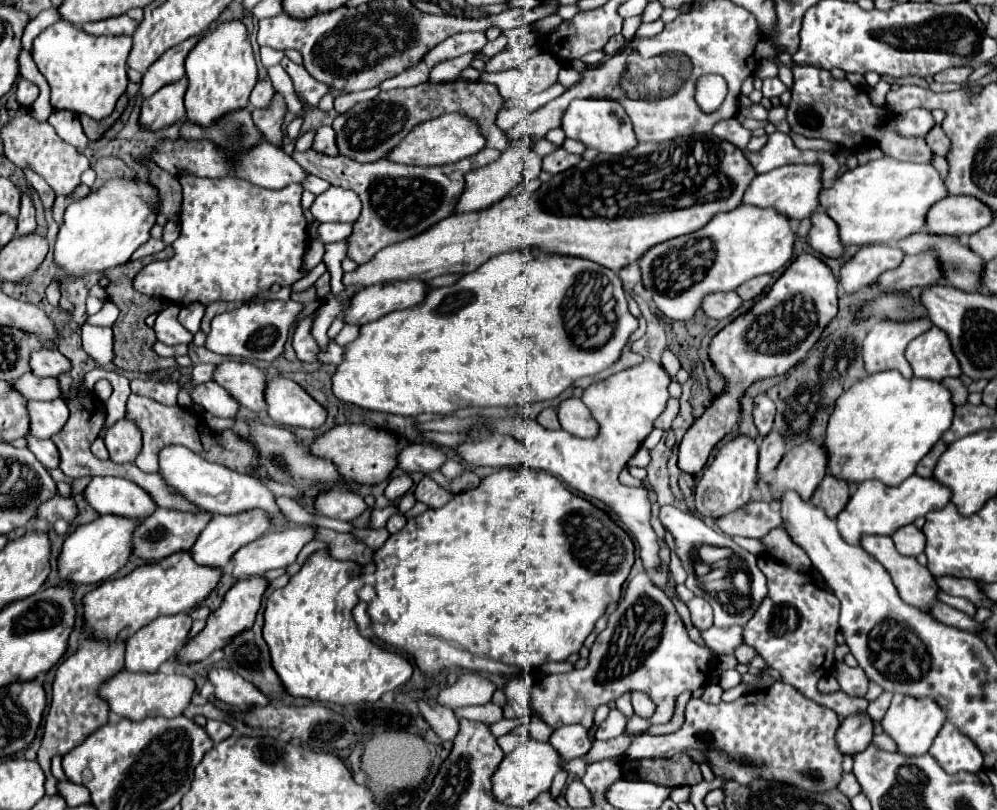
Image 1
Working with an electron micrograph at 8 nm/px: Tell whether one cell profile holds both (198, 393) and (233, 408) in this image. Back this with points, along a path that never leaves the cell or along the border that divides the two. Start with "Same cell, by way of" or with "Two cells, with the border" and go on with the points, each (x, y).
Same cell, by way of (216, 401)

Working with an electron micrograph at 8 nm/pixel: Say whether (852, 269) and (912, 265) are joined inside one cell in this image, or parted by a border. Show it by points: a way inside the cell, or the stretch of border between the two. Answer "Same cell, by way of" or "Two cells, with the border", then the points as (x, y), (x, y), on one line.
Two cells, with the border (877, 285), (878, 279), (883, 275), (883, 272), (892, 270), (893, 268), (899, 266), (899, 264), (901, 264), (906, 255)

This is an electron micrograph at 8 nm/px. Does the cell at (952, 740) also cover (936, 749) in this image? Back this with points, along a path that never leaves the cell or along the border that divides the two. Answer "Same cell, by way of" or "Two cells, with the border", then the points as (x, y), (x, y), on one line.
Same cell, by way of (939, 742)

